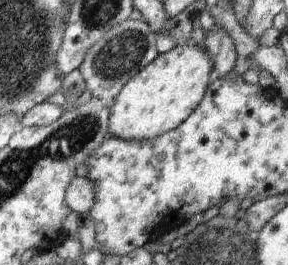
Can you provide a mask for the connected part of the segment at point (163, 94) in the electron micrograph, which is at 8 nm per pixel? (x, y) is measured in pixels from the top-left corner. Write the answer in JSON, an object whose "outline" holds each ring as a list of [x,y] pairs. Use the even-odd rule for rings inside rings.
{"outline":[[[193,42],[183,45],[174,43],[163,47],[160,53],[131,78],[114,98],[115,103],[109,109],[109,132],[123,140],[151,140],[163,136],[165,132],[177,128],[191,116],[191,112],[203,100],[203,95],[213,77],[213,62],[206,48]]]}

